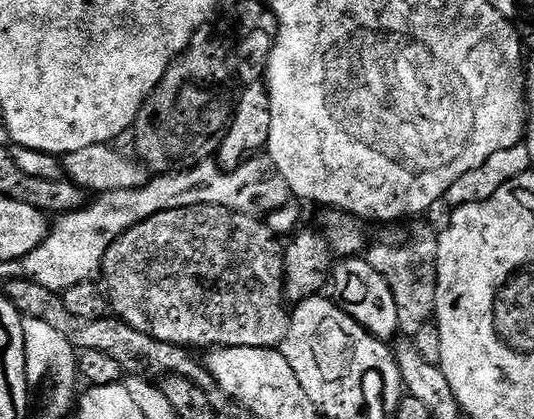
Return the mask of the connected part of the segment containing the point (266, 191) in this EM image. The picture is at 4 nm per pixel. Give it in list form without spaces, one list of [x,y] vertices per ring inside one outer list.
[[[259,154],[250,157],[238,168],[225,170],[212,160],[200,163],[195,167],[182,172],[163,173],[151,177],[144,187],[132,190],[114,190],[101,193],[94,204],[80,209],[78,212],[68,212],[65,216],[59,216],[53,221],[51,228],[47,231],[44,242],[33,252],[28,253],[22,261],[23,275],[27,280],[39,283],[53,292],[64,292],[80,281],[93,283],[101,277],[101,268],[104,254],[108,246],[112,244],[117,236],[122,235],[126,229],[146,221],[152,214],[164,210],[186,209],[188,206],[196,205],[218,205],[221,208],[234,209],[238,213],[248,216],[264,218],[269,214],[283,209],[291,197],[291,190],[287,186],[287,180],[277,175],[275,163],[268,154]]]

